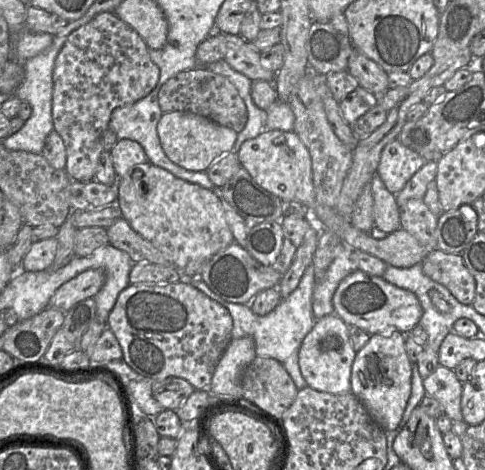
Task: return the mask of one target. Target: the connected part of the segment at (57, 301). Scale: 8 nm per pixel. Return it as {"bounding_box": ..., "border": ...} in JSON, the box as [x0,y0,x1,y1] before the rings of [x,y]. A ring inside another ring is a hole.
{"bounding_box":[49,269,105,312],"border":[[[88,269],[61,285],[52,296],[49,306],[67,312],[80,301],[94,297],[105,281],[103,269]]]}

